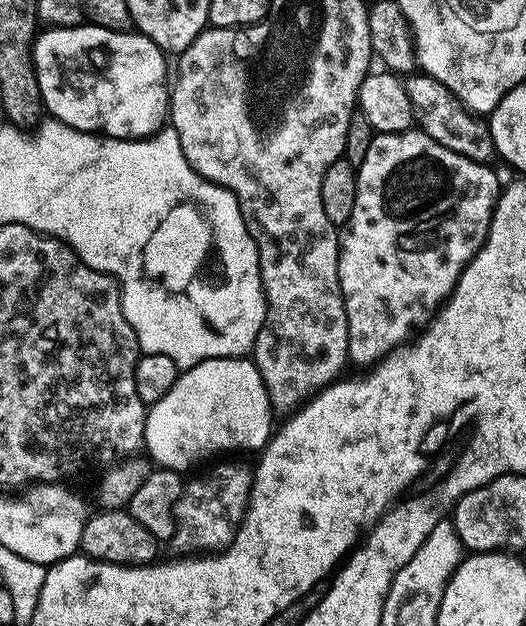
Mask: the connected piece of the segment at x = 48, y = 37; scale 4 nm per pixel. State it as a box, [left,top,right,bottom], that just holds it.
[31,22,169,140]

